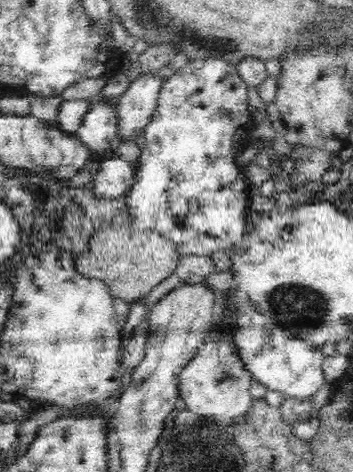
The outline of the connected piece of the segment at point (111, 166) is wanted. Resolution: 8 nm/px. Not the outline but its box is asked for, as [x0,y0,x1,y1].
[95,153,138,201]

